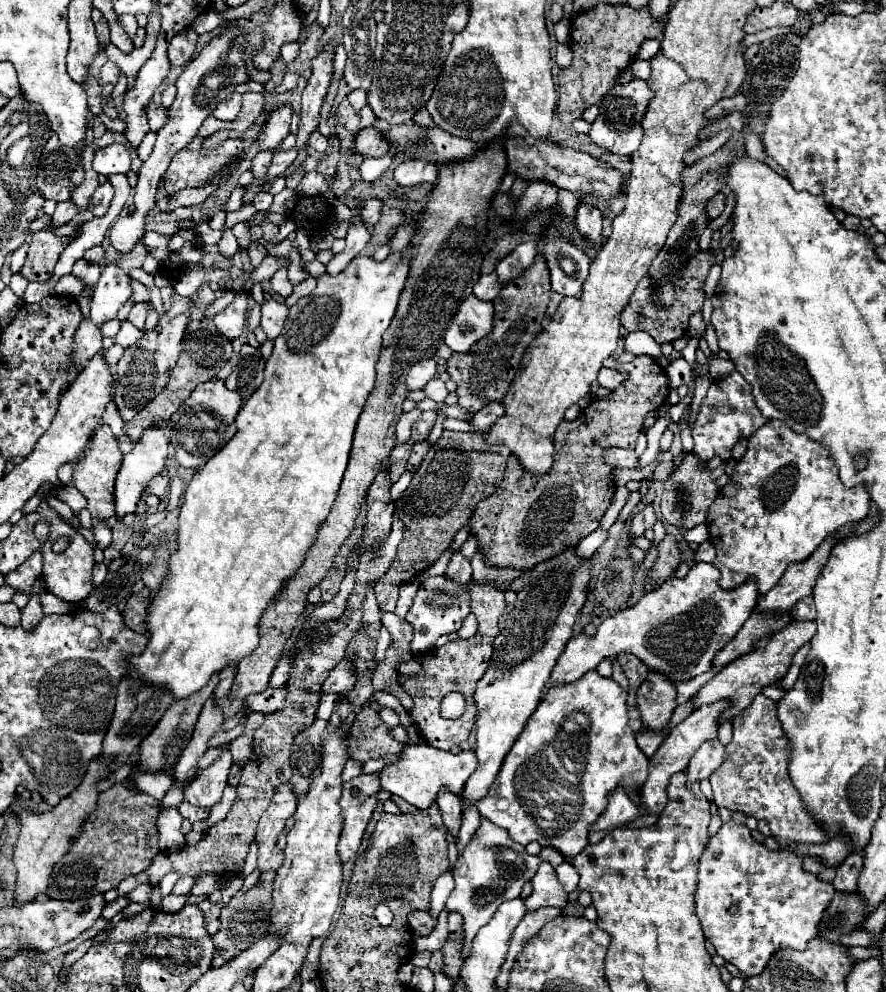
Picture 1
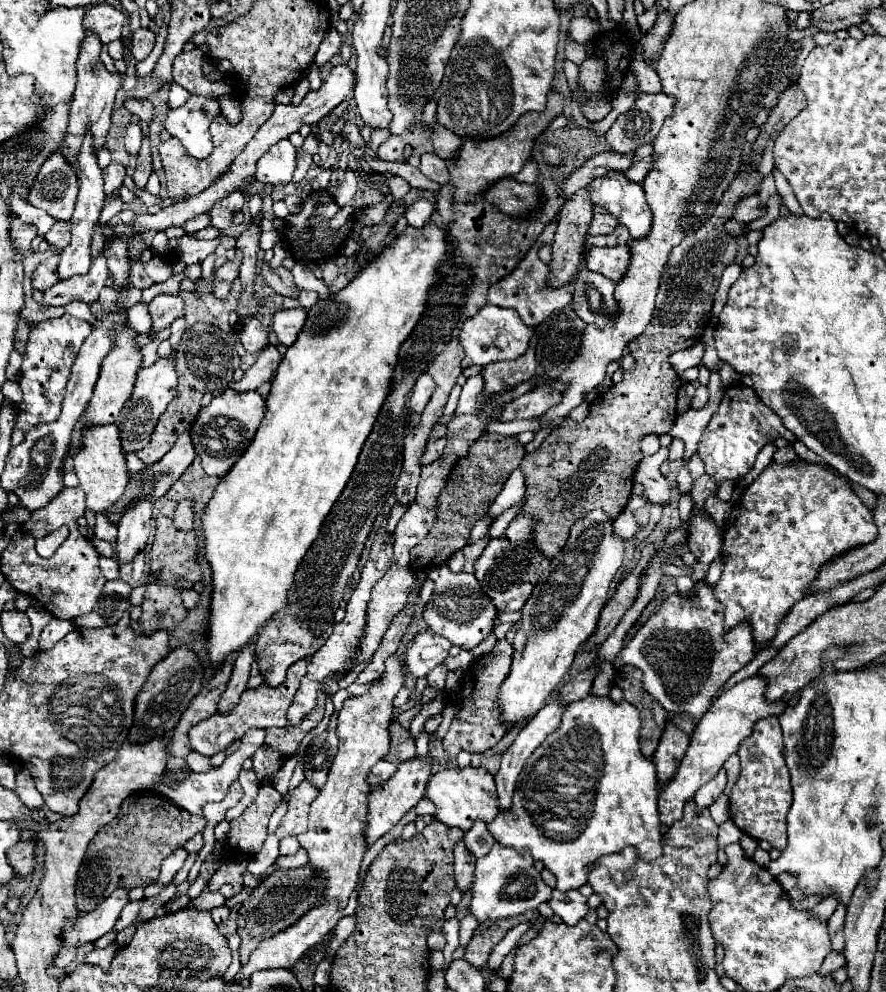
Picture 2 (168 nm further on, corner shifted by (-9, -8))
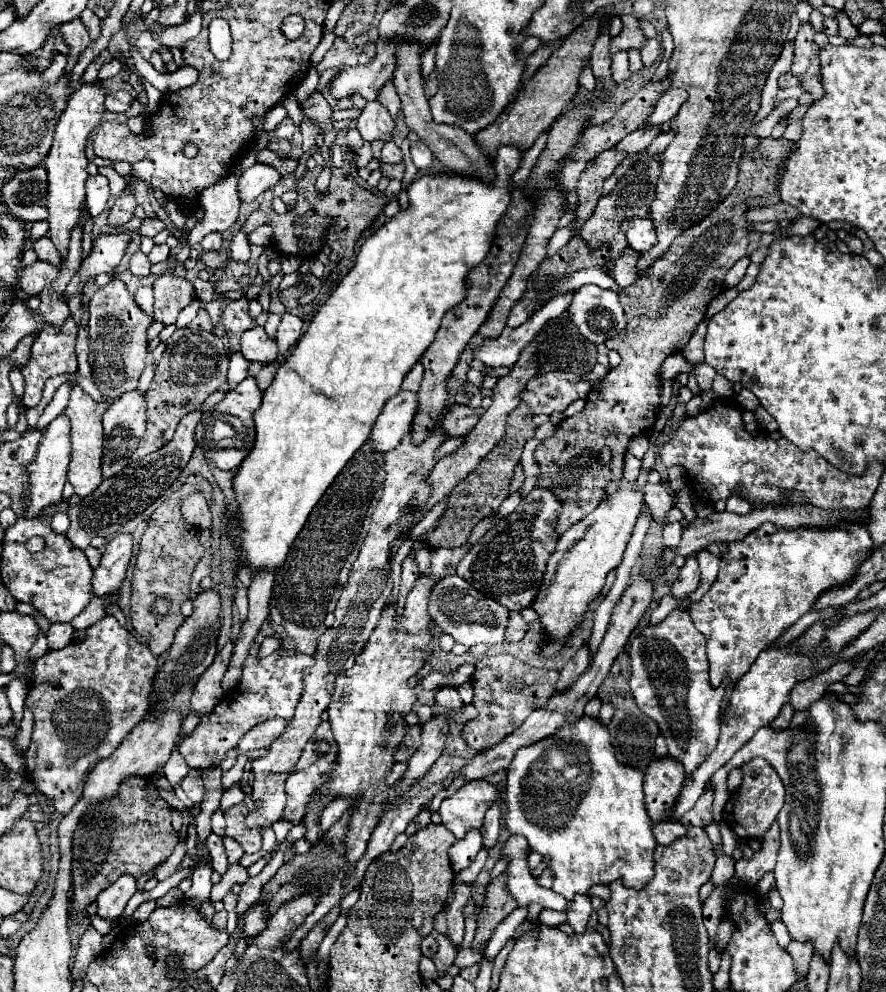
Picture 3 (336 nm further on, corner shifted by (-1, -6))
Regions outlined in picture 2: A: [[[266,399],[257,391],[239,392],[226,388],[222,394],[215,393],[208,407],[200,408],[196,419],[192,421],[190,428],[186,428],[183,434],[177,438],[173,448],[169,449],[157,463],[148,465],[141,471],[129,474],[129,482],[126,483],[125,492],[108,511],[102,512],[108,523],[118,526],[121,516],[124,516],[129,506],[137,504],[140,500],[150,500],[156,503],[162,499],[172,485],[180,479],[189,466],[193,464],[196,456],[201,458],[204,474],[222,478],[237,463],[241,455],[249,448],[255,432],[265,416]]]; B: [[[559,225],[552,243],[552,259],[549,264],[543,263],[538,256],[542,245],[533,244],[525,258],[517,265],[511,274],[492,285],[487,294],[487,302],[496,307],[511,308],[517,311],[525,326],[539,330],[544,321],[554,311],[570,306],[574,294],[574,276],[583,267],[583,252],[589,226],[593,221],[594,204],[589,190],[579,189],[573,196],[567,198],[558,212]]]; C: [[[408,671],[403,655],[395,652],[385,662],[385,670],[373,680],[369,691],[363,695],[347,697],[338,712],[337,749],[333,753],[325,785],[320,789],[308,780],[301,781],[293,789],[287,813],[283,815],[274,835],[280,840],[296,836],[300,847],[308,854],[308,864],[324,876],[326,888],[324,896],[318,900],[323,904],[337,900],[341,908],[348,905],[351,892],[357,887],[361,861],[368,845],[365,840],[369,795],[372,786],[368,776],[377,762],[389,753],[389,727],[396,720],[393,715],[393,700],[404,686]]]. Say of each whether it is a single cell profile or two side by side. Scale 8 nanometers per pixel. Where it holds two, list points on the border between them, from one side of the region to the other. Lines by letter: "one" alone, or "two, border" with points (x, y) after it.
A: two, border (190, 428), (191, 442), (196, 455)
B: two, border (548, 264), (549, 274), (547, 282), (552, 286), (563, 284), (572, 279)
C: two, border (320, 789), (318, 795), (308, 808), (307, 829), (295, 835)

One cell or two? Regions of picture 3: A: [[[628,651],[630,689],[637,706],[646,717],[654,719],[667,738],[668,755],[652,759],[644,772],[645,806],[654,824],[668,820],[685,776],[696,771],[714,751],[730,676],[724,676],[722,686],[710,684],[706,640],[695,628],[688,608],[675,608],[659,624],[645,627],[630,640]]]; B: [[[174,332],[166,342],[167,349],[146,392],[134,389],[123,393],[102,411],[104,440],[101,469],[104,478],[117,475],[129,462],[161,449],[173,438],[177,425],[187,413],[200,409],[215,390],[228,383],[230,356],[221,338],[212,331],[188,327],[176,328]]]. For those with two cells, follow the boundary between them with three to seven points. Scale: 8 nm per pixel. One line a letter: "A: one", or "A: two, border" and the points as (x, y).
A: two, border (668, 753), (671, 758), (681, 765), (686, 775)
B: two, border (145, 392), (146, 425), (138, 446), (131, 456), (133, 460)

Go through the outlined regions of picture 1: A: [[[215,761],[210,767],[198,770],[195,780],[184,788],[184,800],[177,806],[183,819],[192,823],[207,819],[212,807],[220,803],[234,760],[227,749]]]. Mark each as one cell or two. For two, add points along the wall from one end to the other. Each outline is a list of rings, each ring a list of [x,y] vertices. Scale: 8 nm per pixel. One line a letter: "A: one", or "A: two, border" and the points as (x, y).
A: two, border (184, 800), (200, 809), (207, 809), (209, 811)

